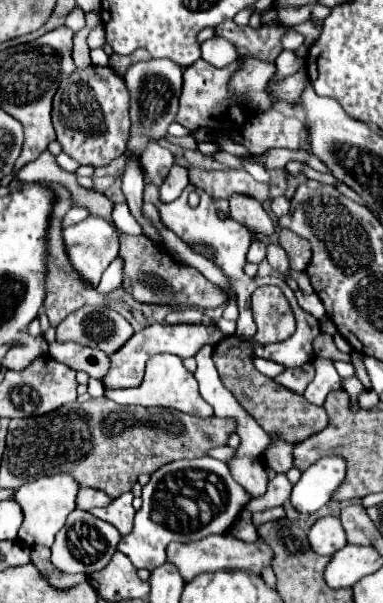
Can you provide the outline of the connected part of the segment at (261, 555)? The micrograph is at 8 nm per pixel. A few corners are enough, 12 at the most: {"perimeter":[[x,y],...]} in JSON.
{"perimeter":[[231,533],[169,543],[169,563],[185,581],[207,569],[261,575],[273,551],[259,537]]}

